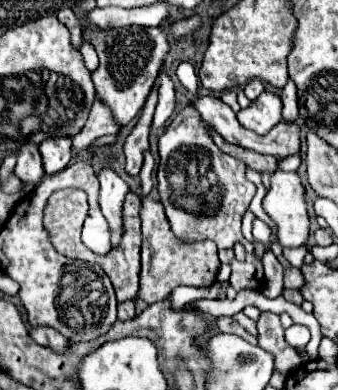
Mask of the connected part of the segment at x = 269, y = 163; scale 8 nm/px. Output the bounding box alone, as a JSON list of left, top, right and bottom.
[210,130,280,174]

